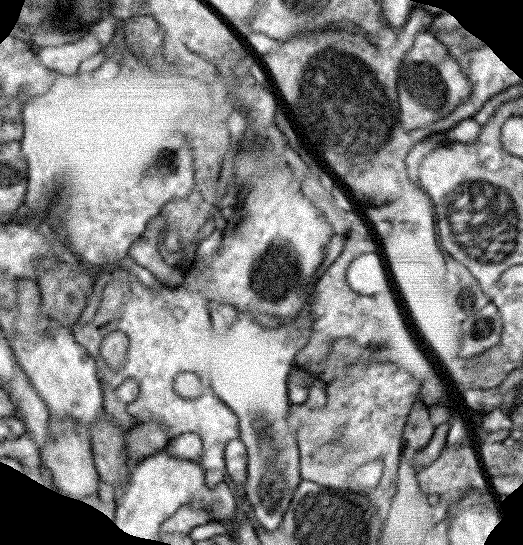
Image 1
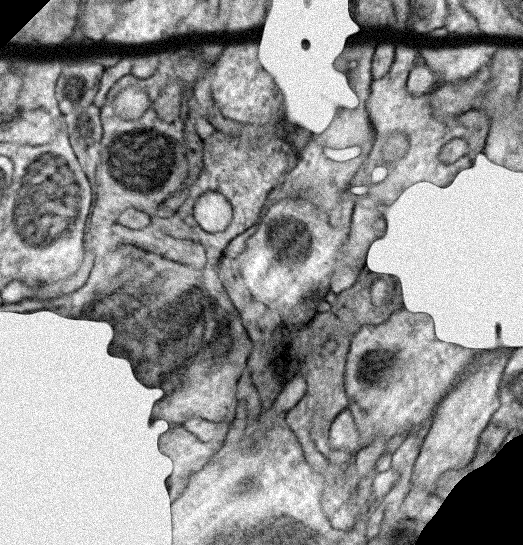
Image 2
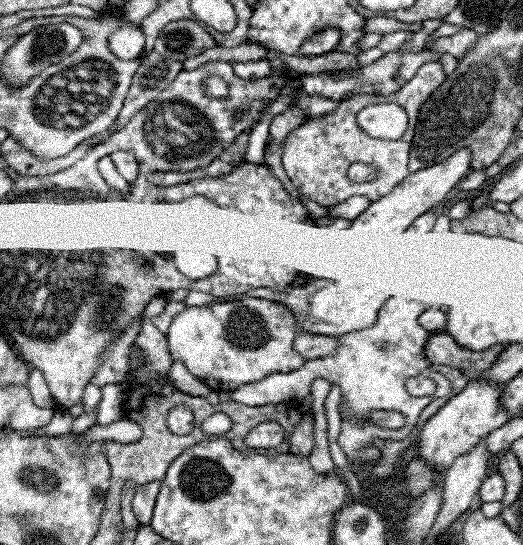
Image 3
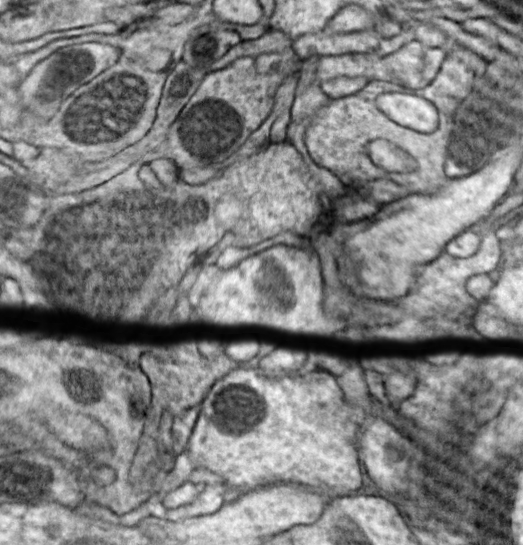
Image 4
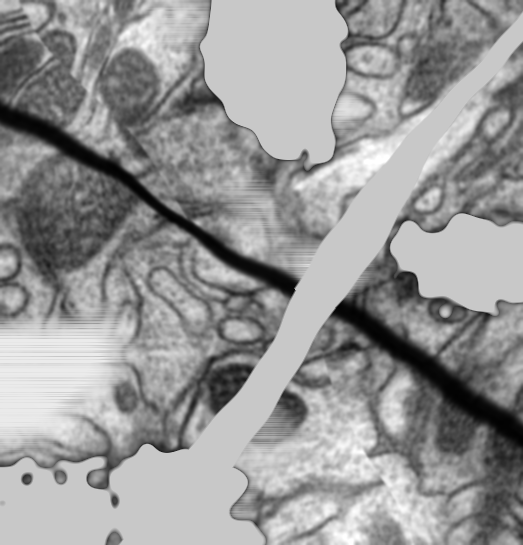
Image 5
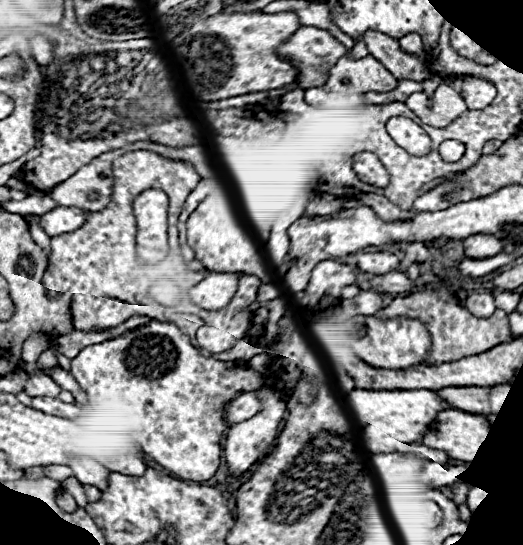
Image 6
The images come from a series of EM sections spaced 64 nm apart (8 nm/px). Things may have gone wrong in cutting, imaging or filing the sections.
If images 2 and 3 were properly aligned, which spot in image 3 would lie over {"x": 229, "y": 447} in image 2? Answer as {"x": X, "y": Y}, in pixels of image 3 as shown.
{"x": 52, "y": 431}

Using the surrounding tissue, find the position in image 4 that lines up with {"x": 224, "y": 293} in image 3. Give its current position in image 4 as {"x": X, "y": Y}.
{"x": 253, "y": 242}

